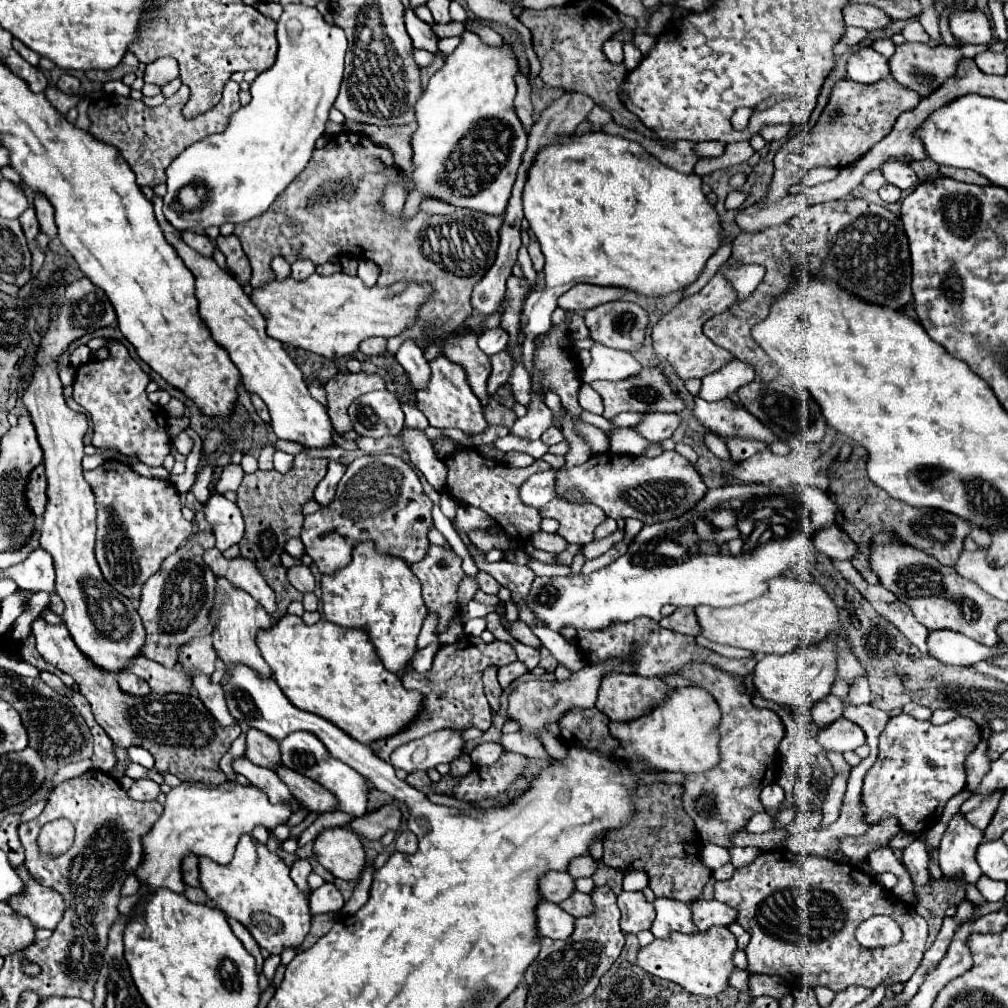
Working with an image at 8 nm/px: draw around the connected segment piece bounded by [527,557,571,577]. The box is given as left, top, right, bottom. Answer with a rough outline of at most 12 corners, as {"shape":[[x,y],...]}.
{"shape":[[529,557],[536,576],[568,576],[566,565],[549,565]]}

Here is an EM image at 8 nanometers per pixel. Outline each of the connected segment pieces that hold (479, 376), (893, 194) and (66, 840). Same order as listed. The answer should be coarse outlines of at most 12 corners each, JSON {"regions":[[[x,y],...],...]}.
{"regions":[[[451,333],[443,355],[461,365],[481,405],[489,403],[491,361],[477,335]],[[885,183],[879,189],[879,197],[885,203],[897,203],[901,189]],[[67,819],[43,825],[39,847],[45,853],[65,853],[75,839]]]}

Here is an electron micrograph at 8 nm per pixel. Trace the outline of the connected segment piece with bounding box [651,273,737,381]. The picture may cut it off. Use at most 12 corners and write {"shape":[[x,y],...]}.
{"shape":[[715,277],[679,301],[651,333],[653,347],[683,381],[735,359],[703,335],[737,293]]}

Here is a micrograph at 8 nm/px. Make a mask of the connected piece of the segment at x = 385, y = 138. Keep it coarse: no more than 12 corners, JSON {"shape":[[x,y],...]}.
{"shape":[[365,125],[365,135],[387,147],[399,169],[413,173],[411,135],[403,127]]}

